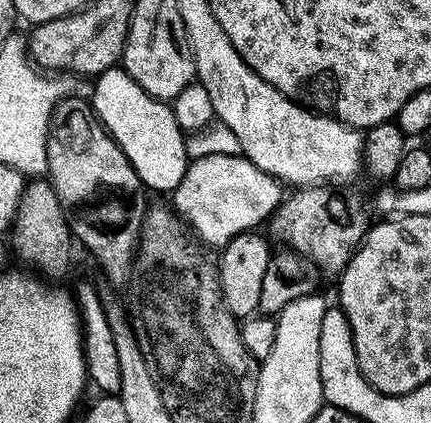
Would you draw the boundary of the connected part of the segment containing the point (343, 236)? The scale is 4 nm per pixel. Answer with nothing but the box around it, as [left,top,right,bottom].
[269,185,368,275]

